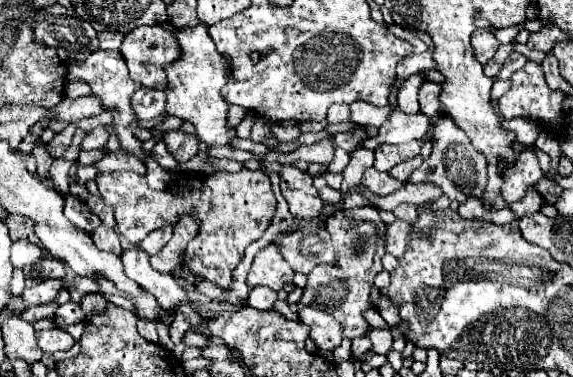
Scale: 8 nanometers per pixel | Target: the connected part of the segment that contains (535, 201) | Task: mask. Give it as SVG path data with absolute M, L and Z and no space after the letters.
M530 188L528 194L526 194L526 198L520 200L520 210L514 210L514 212L516 212L518 216L532 216L534 212L538 212L538 210L542 208L542 204L544 204L542 196L536 194L534 188Z

